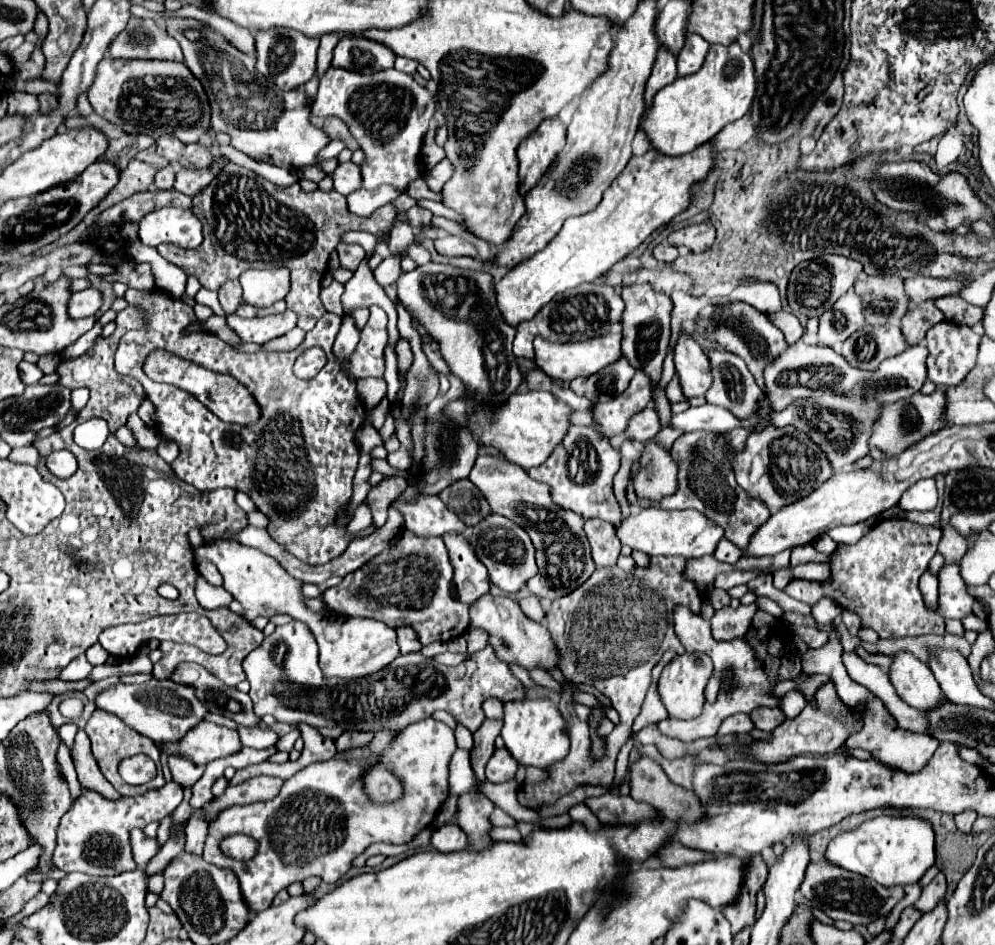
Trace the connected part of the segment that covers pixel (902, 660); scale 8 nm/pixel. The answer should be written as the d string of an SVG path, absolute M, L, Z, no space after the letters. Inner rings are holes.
M908 652L894 654L890 682L894 684L896 694L916 710L930 712L948 702L934 674L930 674L930 668Z

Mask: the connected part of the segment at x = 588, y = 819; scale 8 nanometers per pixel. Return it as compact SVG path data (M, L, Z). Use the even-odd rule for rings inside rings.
M577 804L568 811L574 822L582 822L588 830L600 830L602 822L592 814L592 810L586 804Z

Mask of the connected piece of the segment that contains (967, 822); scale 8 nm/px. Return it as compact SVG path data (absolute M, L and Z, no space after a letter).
M962 812L962 814L956 814L954 820L956 820L956 824L958 824L958 830L970 832L970 828L972 828L972 824L974 824L974 820L976 820L976 814L974 814L974 812Z

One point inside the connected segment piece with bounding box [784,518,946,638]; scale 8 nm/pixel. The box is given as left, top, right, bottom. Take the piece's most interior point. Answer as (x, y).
(877, 578)

